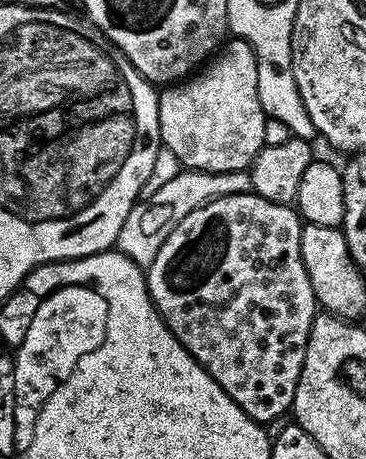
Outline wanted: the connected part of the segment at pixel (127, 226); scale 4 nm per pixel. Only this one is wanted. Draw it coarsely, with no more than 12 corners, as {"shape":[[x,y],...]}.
{"shape":[[184,170],[135,204],[117,251],[148,266],[208,200],[251,191],[249,171]]}

